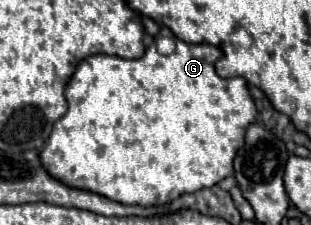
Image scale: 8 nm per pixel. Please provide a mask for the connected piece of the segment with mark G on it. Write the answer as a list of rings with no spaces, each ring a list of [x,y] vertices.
[[[161,26],[159,34],[169,34],[169,38],[175,42],[175,52],[169,56],[163,56],[157,52],[157,48],[151,44],[145,54],[137,60],[125,60],[119,56],[107,56],[107,54],[93,54],[89,58],[85,58],[73,78],[69,80],[67,88],[65,88],[65,98],[69,104],[69,110],[63,118],[59,118],[53,124],[53,132],[49,136],[49,140],[45,142],[43,150],[41,150],[41,160],[43,166],[47,168],[47,172],[51,176],[55,176],[57,180],[73,186],[73,188],[83,188],[83,190],[91,190],[97,192],[109,200],[121,202],[121,204],[139,204],[139,206],[163,206],[169,204],[173,200],[177,200],[181,194],[187,192],[197,192],[201,188],[209,188],[219,184],[223,178],[233,176],[233,158],[237,154],[237,150],[241,148],[241,142],[245,142],[245,130],[249,128],[249,122],[257,120],[257,108],[255,102],[249,94],[247,88],[247,80],[245,78],[221,78],[215,72],[215,62],[223,56],[223,52],[217,46],[211,44],[187,44],[183,40],[179,40],[169,28]]]

